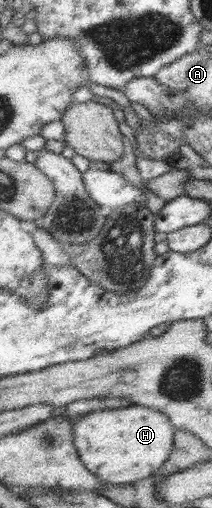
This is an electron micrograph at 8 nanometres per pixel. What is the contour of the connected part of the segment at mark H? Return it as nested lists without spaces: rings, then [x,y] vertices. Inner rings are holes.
[[[131,405],[84,415],[74,424],[75,446],[83,463],[109,484],[127,484],[151,477],[174,451],[176,428],[166,413]]]

